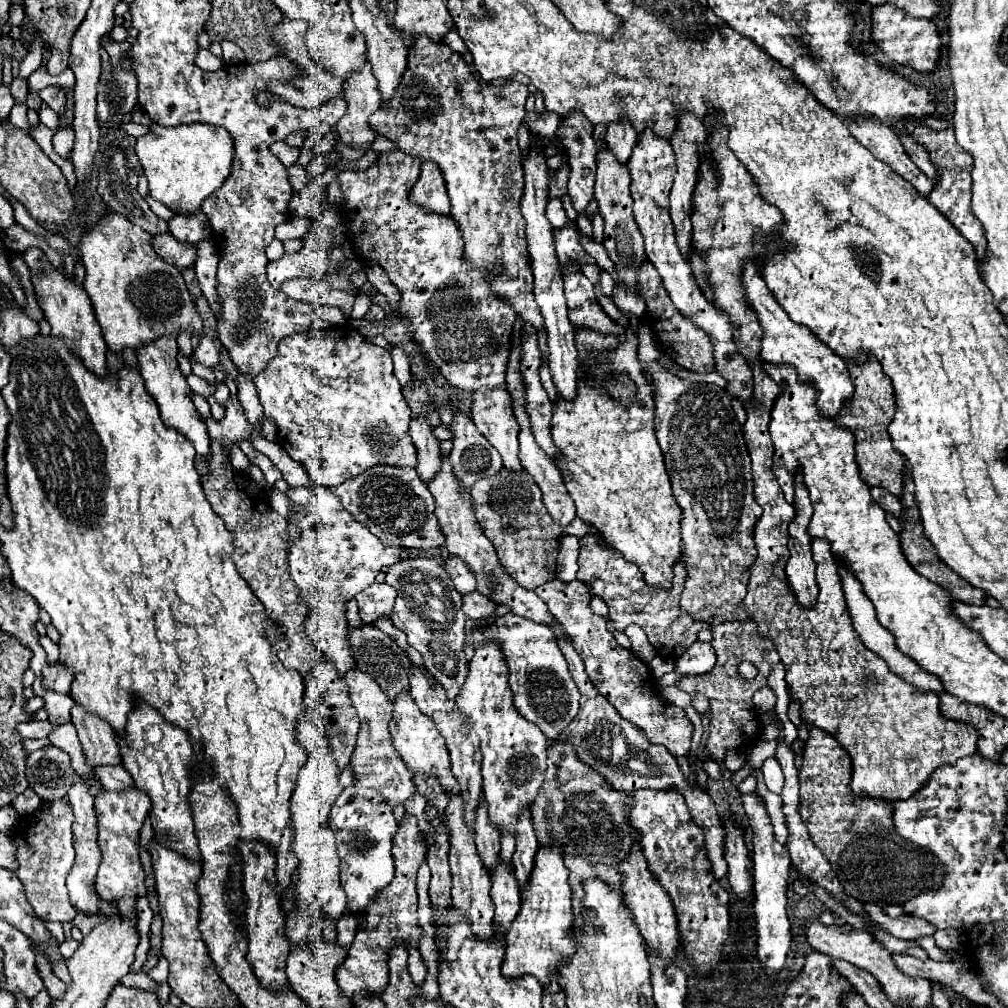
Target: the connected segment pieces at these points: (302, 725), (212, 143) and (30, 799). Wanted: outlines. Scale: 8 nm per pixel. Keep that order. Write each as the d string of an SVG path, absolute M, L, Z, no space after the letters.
M305 711L297 721L295 739L307 753L307 763L299 771L299 781L291 797L291 811L295 823L295 843L293 853L299 859L299 883L295 885L295 899L303 903L303 909L309 909L313 915L329 917L339 921L347 905L345 891L339 885L339 857L335 845L335 833L329 827L329 811L333 801L341 795L343 787L339 785L339 767L329 749L329 739L323 725L315 725Z
M189 123L175 127L149 125L149 133L137 139L135 153L145 169L149 193L167 205L173 213L197 213L207 199L231 173L233 139L231 133L217 125Z
M27 789L25 793L21 793L15 801L13 807L19 811L19 815L29 815L33 811L37 811L37 807L41 805L41 799L37 797L37 793L33 789Z

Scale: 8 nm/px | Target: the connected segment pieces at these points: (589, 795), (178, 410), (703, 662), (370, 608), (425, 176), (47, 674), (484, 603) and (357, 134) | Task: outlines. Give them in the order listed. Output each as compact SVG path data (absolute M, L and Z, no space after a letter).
M551 741L547 747L547 771L545 771L545 785L541 785L541 793L537 793L537 801L533 801L533 825L537 831L539 841L547 841L547 837L557 837L563 843L563 855L565 865L569 867L569 885L573 889L573 913L575 921L581 923L581 899L583 899L583 887L581 881L587 877L599 877L609 881L611 887L621 887L621 877L617 873L617 859L625 857L629 849L633 847L633 841L639 839L639 833L625 823L625 793L615 791L595 769L585 765L577 753L573 753L573 747L567 741Z
M159 337L157 341L149 341L149 345L137 349L137 361L139 361L139 369L141 369L141 377L145 381L147 391L155 397L159 409L161 409L161 419L165 425L175 427L177 431L181 431L193 445L197 451L197 471L201 475L207 473L207 455L209 455L209 437L207 437L207 427L201 421L197 409L193 407L193 401L189 399L189 385L185 381L185 377L179 371L177 365L177 341L175 337Z
M695 641L681 659L675 661L675 669L671 673L665 673L663 677L657 679L657 683L661 687L669 687L675 685L679 677L683 675L697 675L697 673L705 673L711 671L715 667L715 651L711 647L711 643L703 643L703 641Z
M373 583L355 599L359 603L359 617L363 623L373 623L379 617L391 617L397 591L387 583Z
M423 163L419 181L409 193L409 201L413 205L421 205L427 209L449 209L449 195L445 189L445 179L441 177L441 169L435 163Z
M61 661L43 667L43 685L45 687L49 687L57 693L69 693L71 683L73 683L73 675L69 673L69 669L65 669L65 665Z
M473 591L473 593L463 595L463 607L461 607L461 609L465 611L465 615L467 615L469 619L481 621L481 619L489 617L489 613L493 615L495 605L493 605L493 601L491 601L489 597L481 595L479 591Z
M369 61L349 73L343 99L347 101L347 113L339 119L335 131L345 145L367 149L375 139L375 131L369 129L369 115L381 107L381 93L377 93L377 79L369 69Z

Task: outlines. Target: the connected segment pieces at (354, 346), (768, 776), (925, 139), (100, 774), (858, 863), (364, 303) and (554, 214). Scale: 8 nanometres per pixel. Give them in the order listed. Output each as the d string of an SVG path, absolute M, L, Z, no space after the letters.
M351 325L311 329L307 333L295 333L279 341L277 355L255 377L259 401L265 409L265 417L277 423L277 441L289 453L293 461L303 465L311 483L323 487L337 487L351 477L357 477L373 465L397 465L415 467L417 449L409 437L411 411L401 395L401 385L393 375L391 353L373 345Z
M767 759L761 767L763 775L765 775L765 785L769 791L773 793L781 793L783 789L783 771L779 767L779 763L775 759Z
M919 125L915 131L913 131L913 139L915 143L921 143L927 153L929 153L929 159L931 163L937 167L939 171L939 179L935 181L935 187L933 191L929 193L927 201L933 203L947 219L949 223L975 247L977 251L977 257L985 257L985 247L987 247L987 241L983 237L983 227L977 219L973 219L973 213L971 213L971 165L973 165L973 157L969 157L969 153L965 153L957 141L955 141L955 133L953 129L945 129L945 131L933 131L929 129L927 125Z
M99 765L97 769L93 769L93 773L95 773L95 777L97 777L97 781L107 789L107 791L117 791L117 789L129 789L129 787L133 787L135 783L133 783L133 779L131 779L131 775L121 767L121 765L117 765L117 767L107 767L107 765Z
M811 727L809 741L803 749L803 765L799 769L801 819L809 829L813 843L823 851L825 859L833 865L833 871L837 873L845 893L849 893L853 899L861 903L875 903L879 907L887 907L887 905L903 905L905 901L917 897L917 893L941 889L941 881L945 875L941 859L937 859L935 853L929 853L929 849L921 849L919 845L901 839L901 835L895 833L893 825L893 803L881 801L877 797L857 797L849 789L851 775L853 767L849 753L839 745L835 737L831 737L819 727Z
M357 295L355 299L355 305L353 305L353 311L349 315L349 319L362 319L365 317L365 313L369 311L371 307L371 297L369 295Z
M551 199L549 205L547 205L547 211L545 211L545 217L549 217L549 223L553 227L563 227L567 223L567 217L565 217L565 209L561 205L561 199Z

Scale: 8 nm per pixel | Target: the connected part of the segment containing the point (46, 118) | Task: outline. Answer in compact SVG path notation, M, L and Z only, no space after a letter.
M43 103L38 113L40 122L52 130L59 129L59 116L47 104Z

